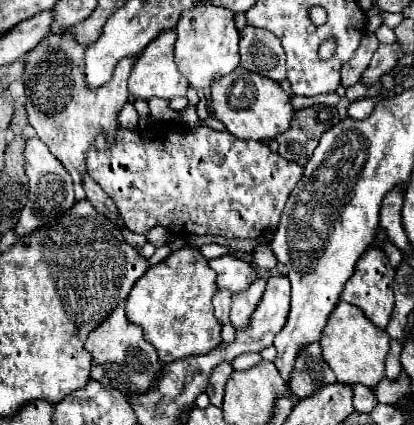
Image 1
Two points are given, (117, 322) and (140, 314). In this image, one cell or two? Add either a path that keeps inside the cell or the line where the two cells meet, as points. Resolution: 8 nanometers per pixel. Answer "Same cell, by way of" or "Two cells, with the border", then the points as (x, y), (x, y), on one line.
Two cells, with the border (125, 302), (126, 315), (130, 323), (141, 326), (145, 340), (153, 345), (159, 360), (163, 363)

